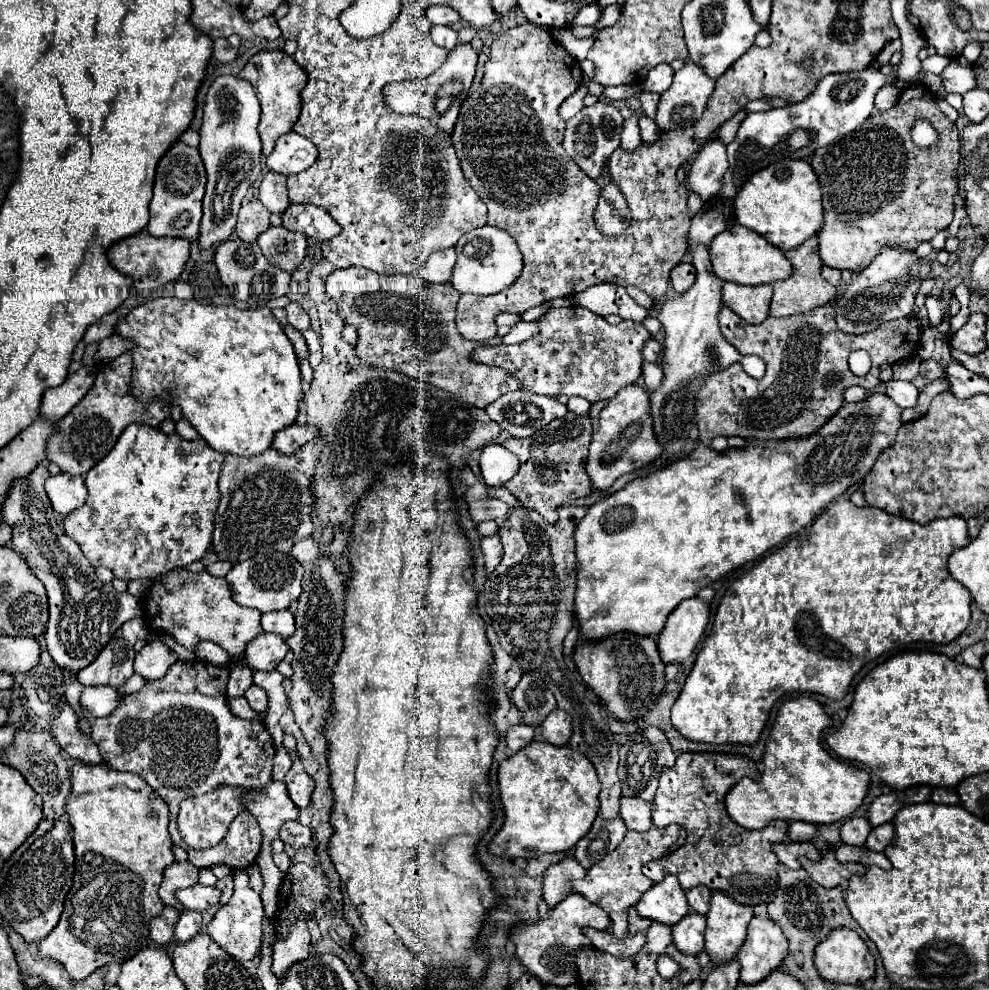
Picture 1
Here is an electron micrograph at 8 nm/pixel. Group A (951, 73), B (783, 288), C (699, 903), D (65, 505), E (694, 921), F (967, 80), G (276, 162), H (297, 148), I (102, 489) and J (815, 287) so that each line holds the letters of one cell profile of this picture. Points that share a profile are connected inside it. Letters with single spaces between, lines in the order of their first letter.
A F
B J
C
D
E
G H
I

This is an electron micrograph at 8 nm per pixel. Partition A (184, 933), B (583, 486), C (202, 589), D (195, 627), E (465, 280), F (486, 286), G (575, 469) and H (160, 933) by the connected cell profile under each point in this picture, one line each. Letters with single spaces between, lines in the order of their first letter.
A
B G
C D
E F
H

